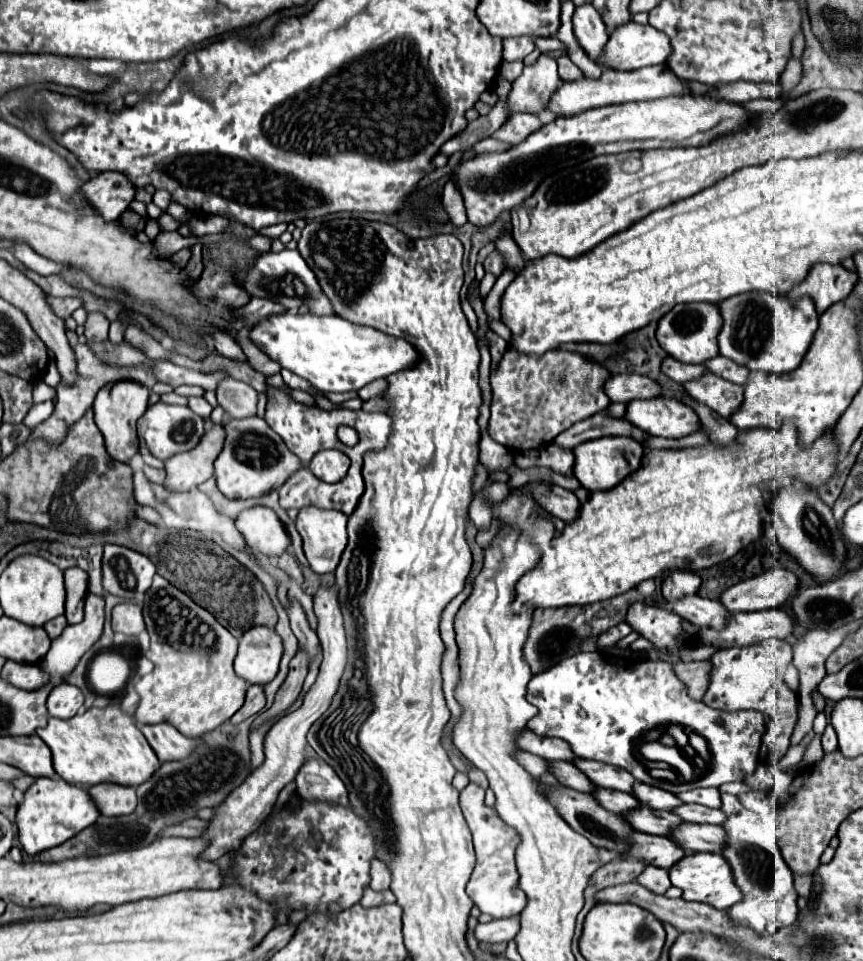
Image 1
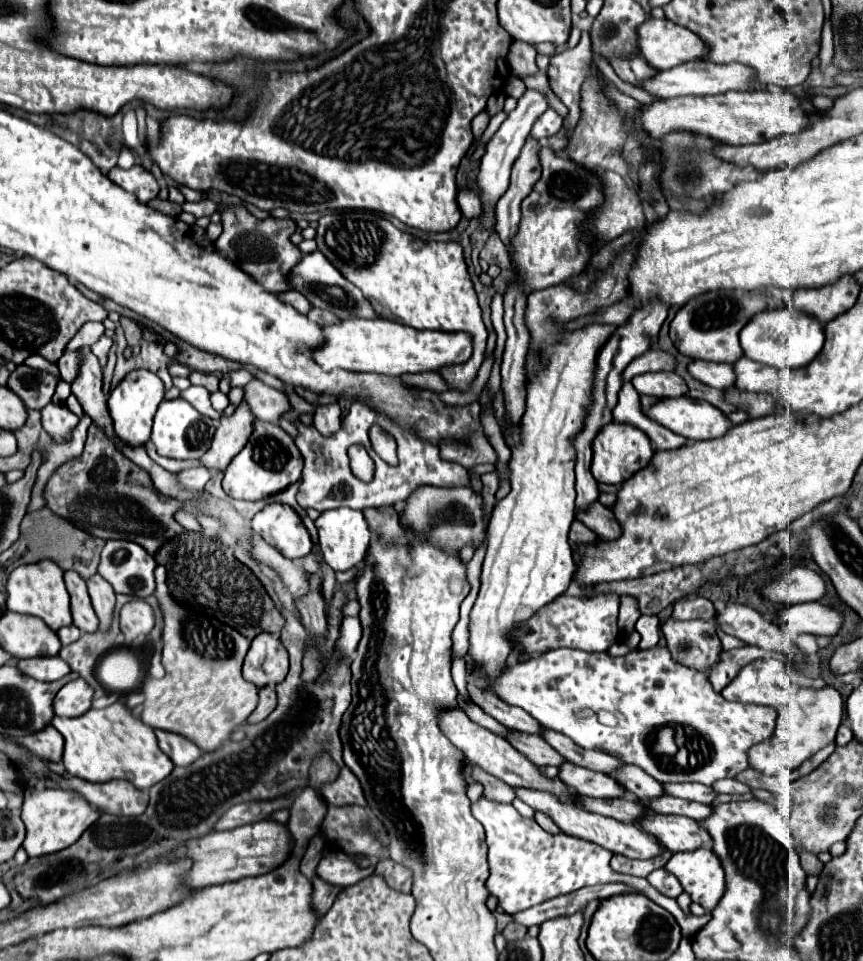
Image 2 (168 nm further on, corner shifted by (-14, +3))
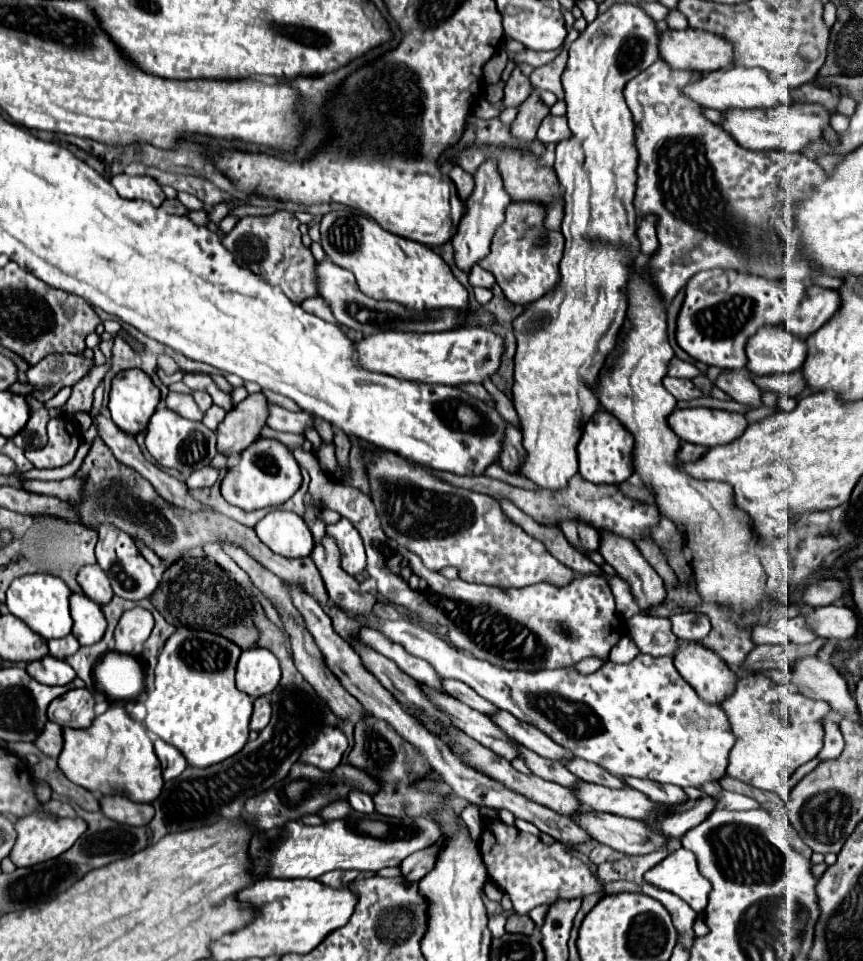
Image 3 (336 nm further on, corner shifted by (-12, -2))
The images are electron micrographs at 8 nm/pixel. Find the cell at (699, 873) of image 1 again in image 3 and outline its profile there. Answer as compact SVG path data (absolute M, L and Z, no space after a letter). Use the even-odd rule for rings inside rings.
M680 848L664 858L658 866L644 874L644 880L662 890L678 894L698 914L704 912L708 904L710 880L702 876L696 856L686 848Z

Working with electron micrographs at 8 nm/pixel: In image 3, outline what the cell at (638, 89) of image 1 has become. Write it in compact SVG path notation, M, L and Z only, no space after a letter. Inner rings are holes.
M730 66L730 68L722 68L722 70L714 70L708 74L702 74L694 84L688 84L684 88L684 94L694 100L696 104L704 106L704 108L714 108L714 110L728 110L728 108L770 108L774 104L790 104L790 92L786 88L780 90L780 94L776 92L776 88L772 86L766 70L762 68L744 68L744 66Z

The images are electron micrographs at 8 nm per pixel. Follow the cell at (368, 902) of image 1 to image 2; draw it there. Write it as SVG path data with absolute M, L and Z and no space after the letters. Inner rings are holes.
M390 857L386 859L380 859L378 865L376 865L376 873L384 875L386 883L400 891L400 893L410 893L412 889L412 871L400 863L394 863Z

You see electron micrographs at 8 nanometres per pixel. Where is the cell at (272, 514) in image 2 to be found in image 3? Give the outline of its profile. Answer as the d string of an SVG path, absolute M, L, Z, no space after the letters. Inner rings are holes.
M272 510L254 526L254 530L258 538L280 556L304 558L314 550L310 528L294 512Z

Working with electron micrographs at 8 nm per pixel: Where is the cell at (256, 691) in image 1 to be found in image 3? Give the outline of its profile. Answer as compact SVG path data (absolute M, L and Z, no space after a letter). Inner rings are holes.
M266 696L256 698L256 702L254 702L254 714L252 714L252 720L250 720L250 730L260 732L270 722L270 714L272 714L272 708L270 708L268 698Z

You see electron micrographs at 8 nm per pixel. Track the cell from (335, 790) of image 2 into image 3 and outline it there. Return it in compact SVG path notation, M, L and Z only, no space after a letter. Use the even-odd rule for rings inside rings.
M352 790L352 792L348 794L348 802L350 802L350 806L352 806L356 812L366 812L366 814L374 812L372 798L370 798L366 792L362 792L362 790Z

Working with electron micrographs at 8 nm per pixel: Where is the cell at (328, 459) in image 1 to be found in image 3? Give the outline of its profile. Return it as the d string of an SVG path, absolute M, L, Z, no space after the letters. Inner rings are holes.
M258 438L242 452L240 462L228 468L222 480L222 496L226 502L242 510L258 510L284 504L300 488L300 482L302 482L300 466L292 456L292 450L284 446L280 440Z

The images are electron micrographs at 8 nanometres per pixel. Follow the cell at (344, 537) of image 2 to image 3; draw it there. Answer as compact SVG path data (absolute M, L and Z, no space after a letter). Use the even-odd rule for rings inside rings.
M340 518L336 524L326 526L326 534L336 540L340 550L340 564L348 574L360 574L366 568L366 554L362 548L362 538L358 536L350 520Z

